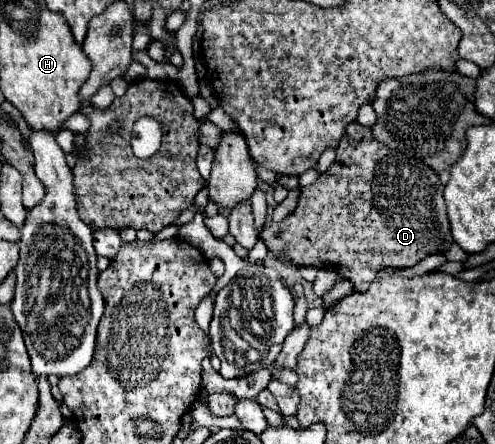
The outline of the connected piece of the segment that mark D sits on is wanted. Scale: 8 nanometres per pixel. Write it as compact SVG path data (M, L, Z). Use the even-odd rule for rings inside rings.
M350 123L336 149L334 165L322 173L310 187L300 191L296 211L282 223L266 223L260 239L276 259L288 259L296 267L314 267L336 271L348 279L356 291L366 291L376 273L384 267L414 267L430 253L436 253L444 239L450 239L450 225L444 205L444 185L438 173L418 163L400 163L398 155L386 145L376 145L370 127Z

